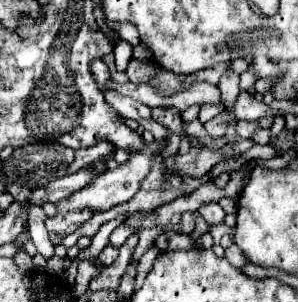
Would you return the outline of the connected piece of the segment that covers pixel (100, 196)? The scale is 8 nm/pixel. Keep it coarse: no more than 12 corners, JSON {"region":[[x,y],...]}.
{"region":[[148,155],[108,169],[58,211],[106,211],[130,201],[152,169]]}

